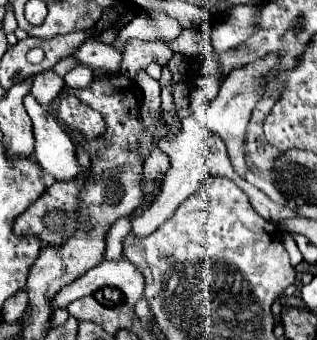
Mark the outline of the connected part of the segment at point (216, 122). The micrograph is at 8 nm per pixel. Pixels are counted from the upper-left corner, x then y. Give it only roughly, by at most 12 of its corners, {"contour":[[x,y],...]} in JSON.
{"contour":[[268,54],[230,72],[208,104],[206,126],[230,152],[242,176],[244,132],[264,96],[260,76],[276,64]]}

